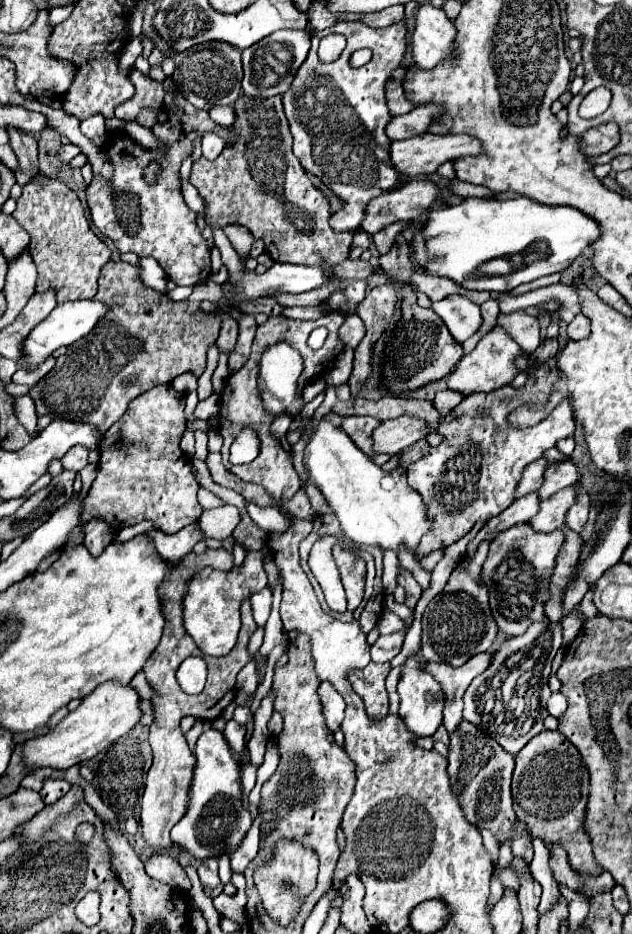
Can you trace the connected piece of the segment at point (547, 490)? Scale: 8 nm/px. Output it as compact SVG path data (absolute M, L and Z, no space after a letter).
M564 462L564 464L554 464L550 468L546 468L544 472L544 484L540 488L540 500L544 498L550 498L552 494L556 494L558 490L566 488L566 486L572 486L580 480L580 472L576 468L574 462Z

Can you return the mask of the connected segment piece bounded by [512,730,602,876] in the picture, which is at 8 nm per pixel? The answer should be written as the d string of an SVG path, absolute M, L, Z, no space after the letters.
M542 730L542 734L532 738L532 742L528 742L528 746L516 754L512 798L516 816L524 820L532 834L542 838L546 844L562 844L568 850L568 858L574 870L588 872L592 876L602 872L592 856L588 834L582 828L584 806L588 800L588 768L582 762L576 746L572 746L564 734Z

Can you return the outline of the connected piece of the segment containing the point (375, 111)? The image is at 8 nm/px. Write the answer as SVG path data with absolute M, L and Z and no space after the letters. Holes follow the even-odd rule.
M338 22L330 28L312 36L312 48L300 70L296 72L296 78L290 86L290 90L282 96L284 102L284 112L290 122L290 132L294 136L294 154L302 162L302 168L314 176L318 176L330 192L342 202L342 208L334 212L330 218L330 226L336 232L348 232L348 230L358 230L360 222L364 220L364 210L368 202L380 194L386 194L388 190L394 190L402 182L402 174L392 166L390 158L390 138L386 136L386 124L392 118L388 104L386 104L386 94L384 94L384 82L392 76L392 70L396 70L402 64L402 58L406 54L406 22L396 22L388 28L376 28L372 30L370 26L364 26L364 22ZM326 34L344 34L346 36L346 48L340 54L336 62L324 64L318 60L316 50L318 42ZM358 48L370 48L372 50L372 60L354 70L348 66L348 58L354 50Z

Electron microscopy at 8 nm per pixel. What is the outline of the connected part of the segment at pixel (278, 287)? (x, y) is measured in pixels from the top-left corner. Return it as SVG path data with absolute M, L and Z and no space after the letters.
M212 226L212 234L214 234L214 244L222 252L222 262L228 268L228 280L226 280L226 284L230 288L228 288L228 294L224 294L218 300L218 304L224 306L224 308L234 308L232 306L232 298L236 298L238 302L250 302L250 300L256 300L256 298L266 298L266 296L276 294L276 292L282 292L282 294L306 292L306 290L318 288L318 286L322 286L322 284L328 282L318 266L312 266L310 268L310 266L296 266L296 264L280 264L280 262L274 262L264 274L258 274L256 270L248 270L244 266L244 260L234 252L234 248L232 248L230 240L226 238L224 230L218 228L218 226Z

